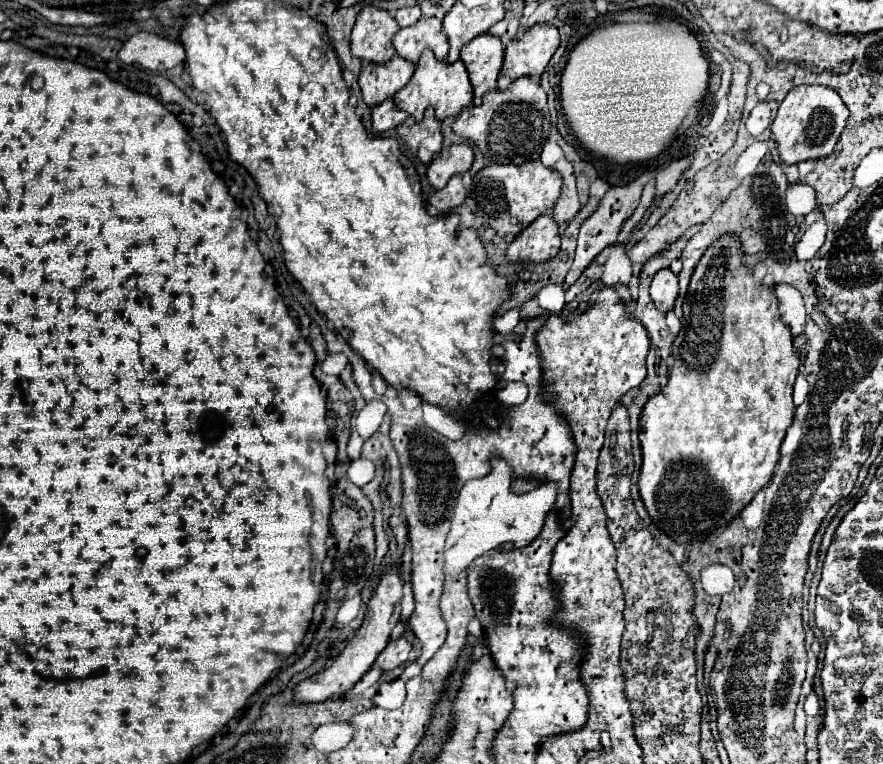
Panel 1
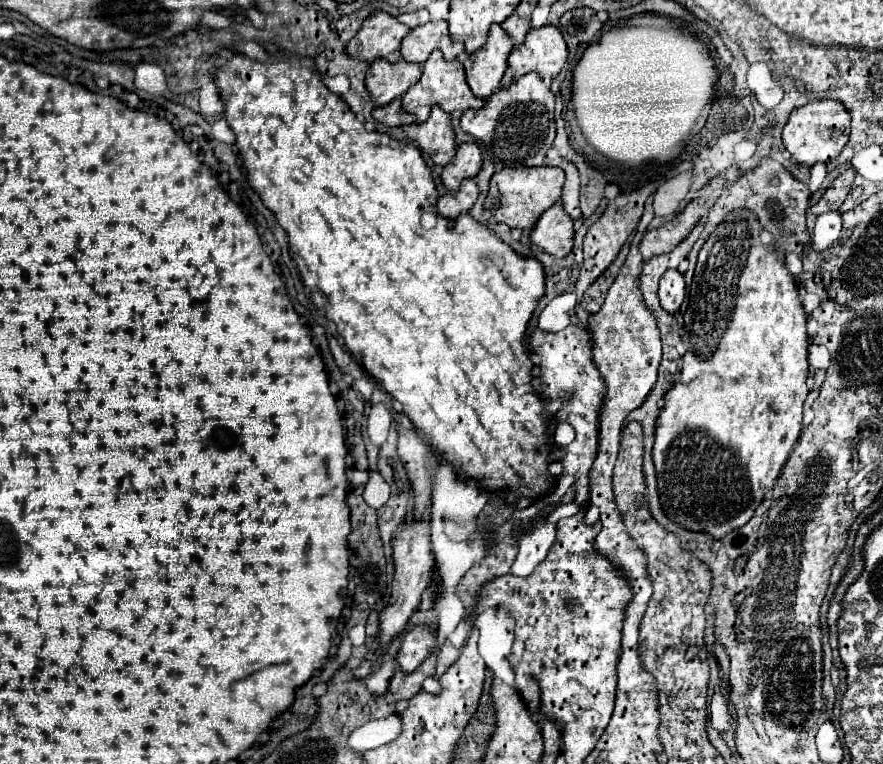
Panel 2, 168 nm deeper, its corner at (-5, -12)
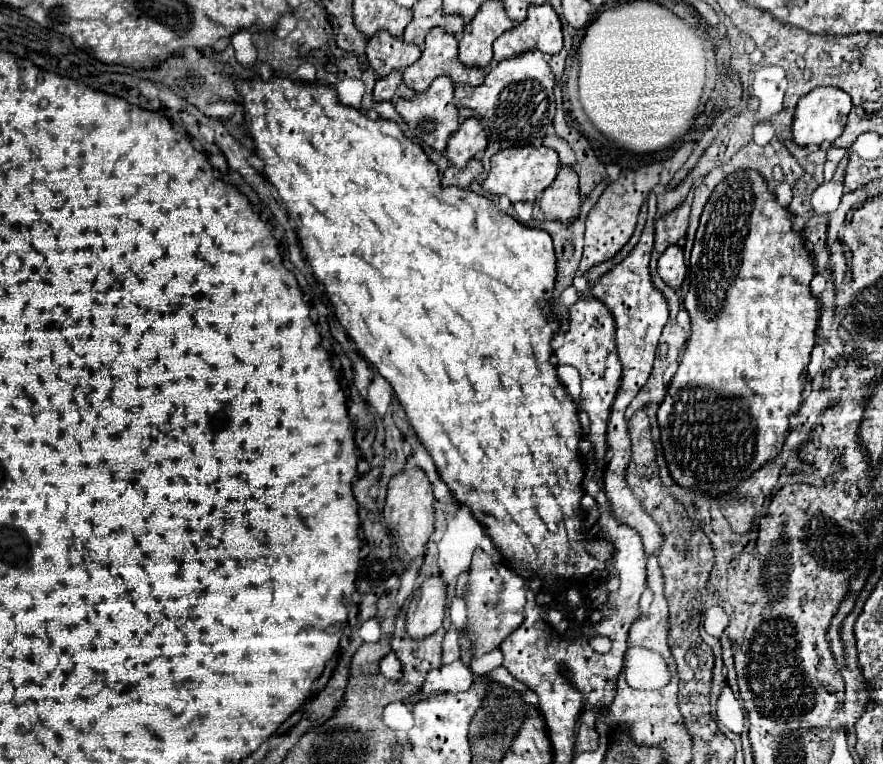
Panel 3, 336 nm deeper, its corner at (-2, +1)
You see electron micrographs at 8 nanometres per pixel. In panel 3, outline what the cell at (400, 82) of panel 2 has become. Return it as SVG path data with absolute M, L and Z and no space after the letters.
M378 31L368 39L366 57L370 67L378 77L386 77L390 71L404 71L422 55L418 45L404 43L398 37L392 37L388 31Z

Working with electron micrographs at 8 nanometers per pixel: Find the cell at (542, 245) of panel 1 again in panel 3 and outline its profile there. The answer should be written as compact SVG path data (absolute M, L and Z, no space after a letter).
M562 167L558 179L542 193L540 207L548 219L570 223L580 213L580 189L578 175L572 167Z

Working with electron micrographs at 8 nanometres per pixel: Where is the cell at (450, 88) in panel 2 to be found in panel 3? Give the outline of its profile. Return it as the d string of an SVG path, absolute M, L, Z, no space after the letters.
M432 27L426 35L426 45L424 45L424 51L422 51L422 57L410 65L406 71L404 71L404 83L408 87L412 87L416 93L422 93L426 91L432 81L440 75L450 75L450 79L454 83L468 83L468 85L478 85L484 81L486 77L486 69L482 67L466 67L460 63L458 59L458 39L456 35L452 33L446 33L442 27Z

